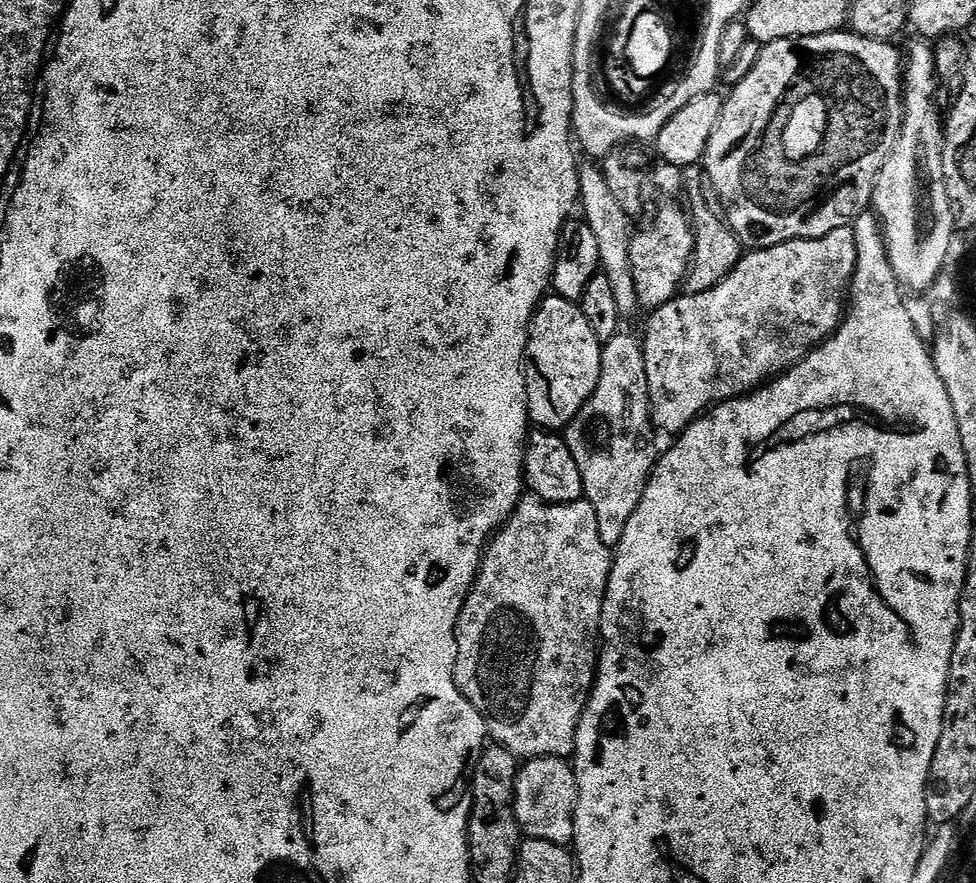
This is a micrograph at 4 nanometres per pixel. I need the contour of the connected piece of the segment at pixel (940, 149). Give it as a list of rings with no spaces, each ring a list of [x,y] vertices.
[[[915,40],[908,52],[904,74],[904,120],[895,148],[883,164],[873,192],[872,208],[884,233],[884,245],[888,248],[890,266],[905,288],[912,288],[921,294],[927,293],[938,278],[946,262],[950,236],[958,228],[957,213],[954,211],[949,191],[946,190],[945,168],[942,166],[946,132],[944,120],[934,106],[936,94],[940,90],[936,75],[936,59],[933,47],[922,40]]]

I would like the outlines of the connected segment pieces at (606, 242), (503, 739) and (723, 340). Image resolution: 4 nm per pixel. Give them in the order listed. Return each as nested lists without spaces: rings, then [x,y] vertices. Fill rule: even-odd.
[[[581,163],[580,169],[580,198],[579,203],[584,204],[586,227],[598,238],[598,254],[600,255],[600,268],[602,275],[609,279],[612,294],[610,297],[621,313],[632,312],[638,308],[635,292],[634,278],[631,274],[630,246],[634,233],[634,224],[625,211],[618,206],[613,191],[607,186],[603,167],[595,163]]]
[[[525,494],[507,524],[488,541],[480,561],[480,571],[464,603],[460,621],[456,623],[456,685],[462,695],[484,715],[489,737],[513,757],[524,756],[525,761],[541,758],[568,758],[576,751],[576,735],[582,714],[592,697],[598,671],[598,649],[601,647],[600,615],[604,605],[604,592],[612,572],[613,553],[602,542],[594,506],[587,502],[550,504],[539,496]]]
[[[845,226],[826,234],[817,240],[787,240],[784,244],[774,244],[771,248],[757,248],[741,255],[738,266],[718,286],[706,290],[702,294],[680,294],[665,305],[655,309],[648,320],[648,329],[644,332],[644,360],[642,356],[642,375],[648,383],[648,403],[652,414],[652,423],[664,432],[680,432],[699,412],[707,410],[711,404],[720,404],[723,400],[735,401],[756,391],[757,388],[769,383],[781,372],[803,360],[813,348],[823,344],[840,326],[846,312],[846,297],[852,286],[852,275],[858,262],[858,246],[856,233],[851,227]]]

